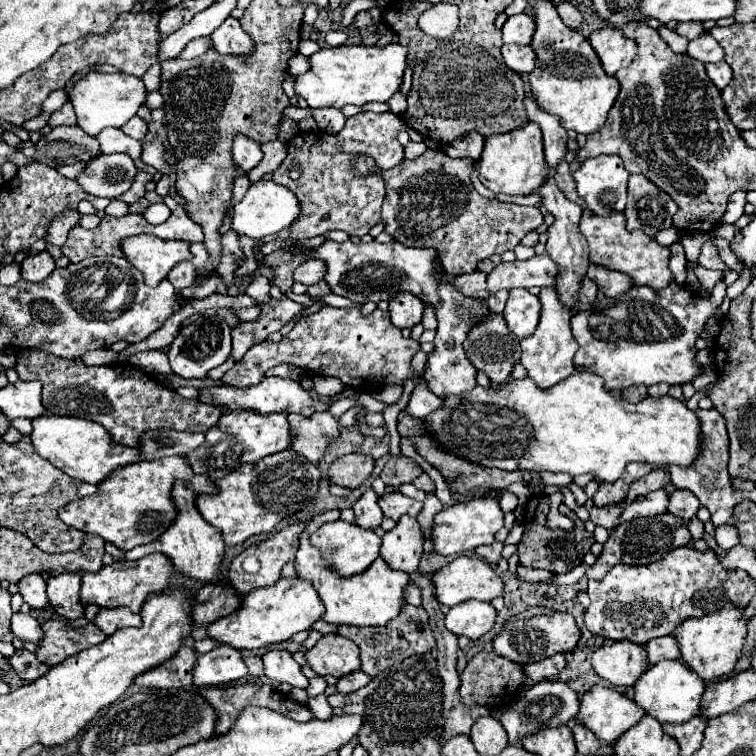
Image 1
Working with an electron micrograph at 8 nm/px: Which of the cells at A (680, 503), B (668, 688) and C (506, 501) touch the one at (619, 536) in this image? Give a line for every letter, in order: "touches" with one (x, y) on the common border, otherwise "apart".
A: touches (677, 516)
B: apart
C: apart

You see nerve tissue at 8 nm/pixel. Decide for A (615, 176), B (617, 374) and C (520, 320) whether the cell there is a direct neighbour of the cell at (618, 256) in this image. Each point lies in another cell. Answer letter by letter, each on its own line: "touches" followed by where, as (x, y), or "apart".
A: touches (601, 215)
B: touches (651, 286)
C: apart

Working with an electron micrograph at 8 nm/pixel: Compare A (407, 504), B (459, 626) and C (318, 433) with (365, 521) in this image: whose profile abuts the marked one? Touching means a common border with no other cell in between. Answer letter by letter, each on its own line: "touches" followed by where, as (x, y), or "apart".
A: touches (379, 507)
B: apart
C: apart

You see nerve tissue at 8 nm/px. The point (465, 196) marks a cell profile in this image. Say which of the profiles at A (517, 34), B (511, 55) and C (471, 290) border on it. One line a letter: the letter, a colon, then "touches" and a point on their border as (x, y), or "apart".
A: apart
B: apart
C: touches (463, 273)

